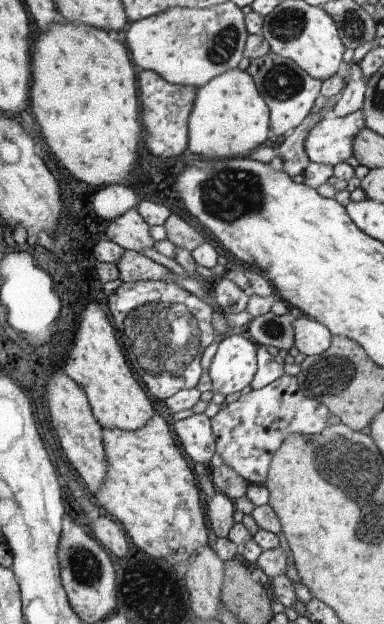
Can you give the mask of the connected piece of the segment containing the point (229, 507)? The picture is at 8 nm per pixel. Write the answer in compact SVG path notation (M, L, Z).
M216 491L213 496L204 495L203 503L211 529L218 537L227 537L234 525L233 514L236 512L234 501L221 491Z

